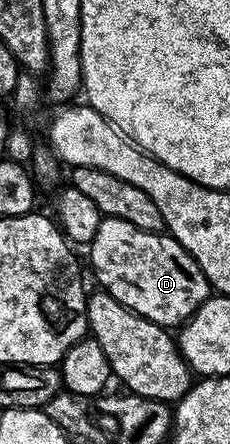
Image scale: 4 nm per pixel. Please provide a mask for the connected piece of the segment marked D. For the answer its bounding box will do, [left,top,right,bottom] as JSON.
[89,217,212,330]

